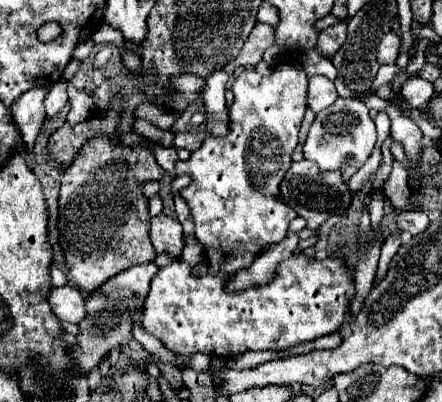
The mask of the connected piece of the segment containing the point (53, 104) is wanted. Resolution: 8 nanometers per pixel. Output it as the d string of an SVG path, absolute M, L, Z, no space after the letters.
M60 80L52 86L50 94L46 96L46 112L48 116L56 116L66 104L68 104L68 94L66 94L66 80Z

